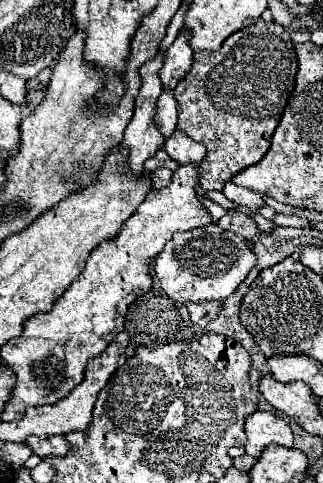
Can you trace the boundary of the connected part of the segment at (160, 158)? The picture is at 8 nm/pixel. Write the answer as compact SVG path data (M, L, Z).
M159 150L159 152L155 152L155 156L151 156L149 160L145 160L145 170L147 172L153 172L157 168L169 168L171 172L175 172L179 168L179 164L175 160L171 160L165 150Z

